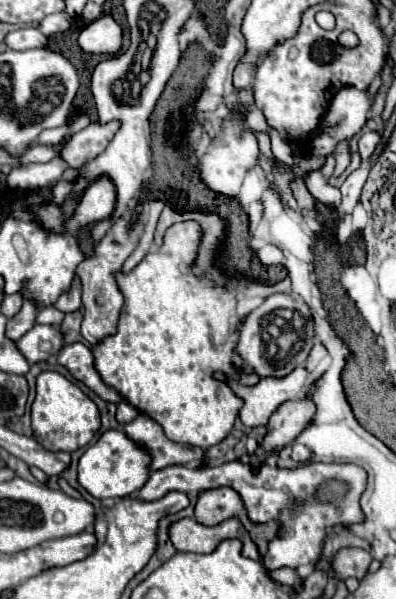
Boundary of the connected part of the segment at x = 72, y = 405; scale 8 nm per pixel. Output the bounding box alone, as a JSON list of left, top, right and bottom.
[31,372,101,452]

